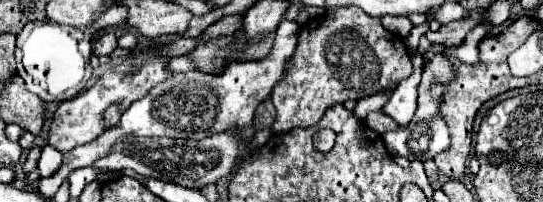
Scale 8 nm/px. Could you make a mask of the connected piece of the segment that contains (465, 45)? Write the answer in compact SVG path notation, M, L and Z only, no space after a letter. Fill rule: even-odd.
M486 23L479 24L467 34L464 42L459 47L446 48L443 54L445 56L454 55L466 64L475 64L479 58L479 41L487 33Z

